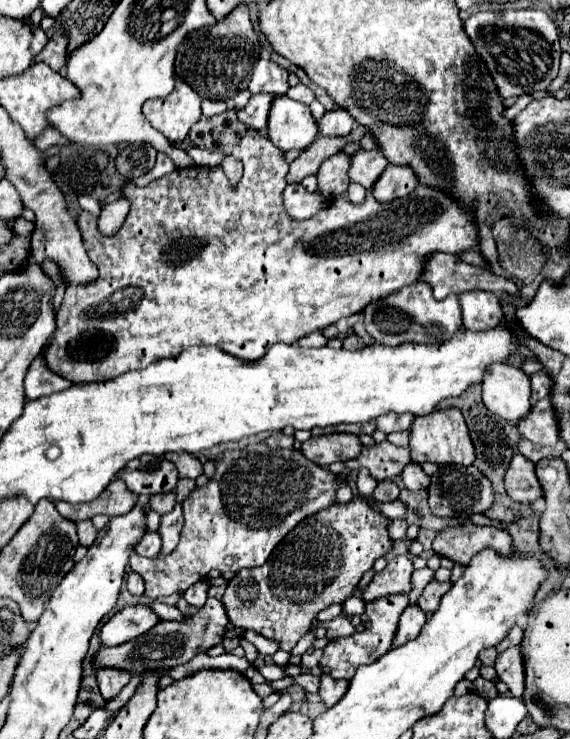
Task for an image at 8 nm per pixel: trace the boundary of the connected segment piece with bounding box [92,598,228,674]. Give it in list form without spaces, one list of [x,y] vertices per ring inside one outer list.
[[[208,598],[206,604],[194,616],[188,616],[184,622],[160,620],[152,630],[148,630],[146,634],[134,640],[128,640],[128,644],[124,642],[114,648],[100,648],[92,658],[92,666],[94,670],[116,668],[128,674],[142,674],[146,670],[156,670],[156,668],[174,668],[178,664],[192,660],[194,654],[206,652],[214,644],[220,644],[222,634],[226,632],[226,624],[228,624],[228,618],[226,618],[222,602],[218,598]]]

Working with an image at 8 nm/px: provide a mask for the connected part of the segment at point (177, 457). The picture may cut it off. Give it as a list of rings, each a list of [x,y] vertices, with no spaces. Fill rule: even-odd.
[[[170,452],[164,458],[172,460],[176,464],[180,478],[192,478],[194,480],[194,478],[198,478],[202,474],[202,462],[194,454],[188,454],[188,452]]]

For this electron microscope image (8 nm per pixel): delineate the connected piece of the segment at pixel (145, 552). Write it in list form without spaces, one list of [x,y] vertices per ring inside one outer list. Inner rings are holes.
[[[146,532],[144,538],[136,546],[136,552],[140,556],[156,556],[160,552],[160,548],[162,548],[162,542],[160,542],[158,532]]]

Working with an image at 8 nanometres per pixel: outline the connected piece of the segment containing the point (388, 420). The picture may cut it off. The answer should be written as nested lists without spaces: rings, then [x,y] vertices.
[[[388,412],[384,416],[376,418],[376,428],[390,434],[390,432],[400,432],[400,430],[410,430],[414,416],[412,414],[396,414],[396,412]]]

